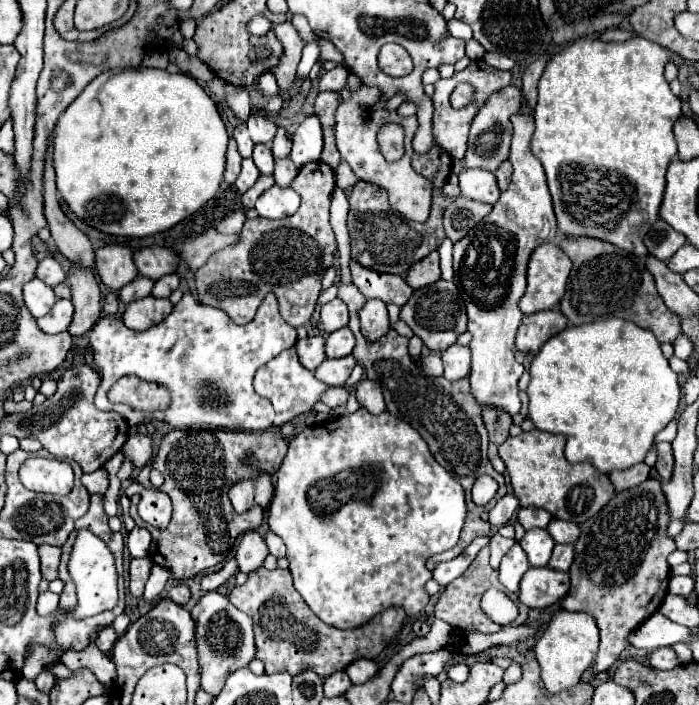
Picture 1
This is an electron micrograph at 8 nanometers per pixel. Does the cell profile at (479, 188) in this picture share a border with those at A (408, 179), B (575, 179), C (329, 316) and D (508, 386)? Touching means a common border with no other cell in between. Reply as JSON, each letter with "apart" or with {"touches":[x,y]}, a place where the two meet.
{"A":"apart","B":"apart","C":"apart","D":{"touches":[498,198]}}

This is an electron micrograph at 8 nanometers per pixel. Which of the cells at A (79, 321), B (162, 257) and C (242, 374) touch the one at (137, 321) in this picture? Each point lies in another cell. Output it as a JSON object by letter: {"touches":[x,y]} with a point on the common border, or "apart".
{"A":"apart","B":"apart","C":{"touches":[146,328]}}

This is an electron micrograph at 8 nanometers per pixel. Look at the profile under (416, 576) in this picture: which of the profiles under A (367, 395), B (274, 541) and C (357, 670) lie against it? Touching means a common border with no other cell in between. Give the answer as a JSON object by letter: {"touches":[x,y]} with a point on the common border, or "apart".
{"A":{"touches":[372,413]},"B":{"touches":[282,540]},"C":"apart"}

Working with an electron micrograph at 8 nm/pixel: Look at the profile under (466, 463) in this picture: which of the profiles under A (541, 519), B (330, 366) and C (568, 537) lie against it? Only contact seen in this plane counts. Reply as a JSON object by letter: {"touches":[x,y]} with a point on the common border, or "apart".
{"A":"apart","B":{"touches":[355,357]},"C":"apart"}

